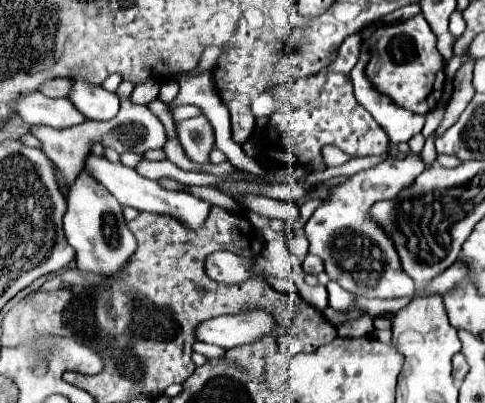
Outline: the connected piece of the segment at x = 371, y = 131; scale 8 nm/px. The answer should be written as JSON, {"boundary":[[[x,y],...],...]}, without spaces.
{"boundary":[[[350,35],[341,44],[336,60],[318,72],[316,76],[300,78],[272,88],[278,98],[278,112],[270,116],[268,130],[262,136],[264,156],[282,164],[312,166],[314,170],[324,170],[322,160],[324,146],[338,146],[352,156],[372,156],[384,154],[388,148],[386,132],[372,120],[372,116],[360,108],[352,92],[350,73],[360,56],[360,37]]]}

